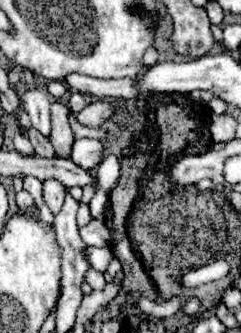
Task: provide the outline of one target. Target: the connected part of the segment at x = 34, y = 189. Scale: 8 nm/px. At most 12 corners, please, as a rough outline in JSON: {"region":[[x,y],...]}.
{"region":[[33,176],[23,178],[23,188],[35,198],[41,198],[41,182]]}

